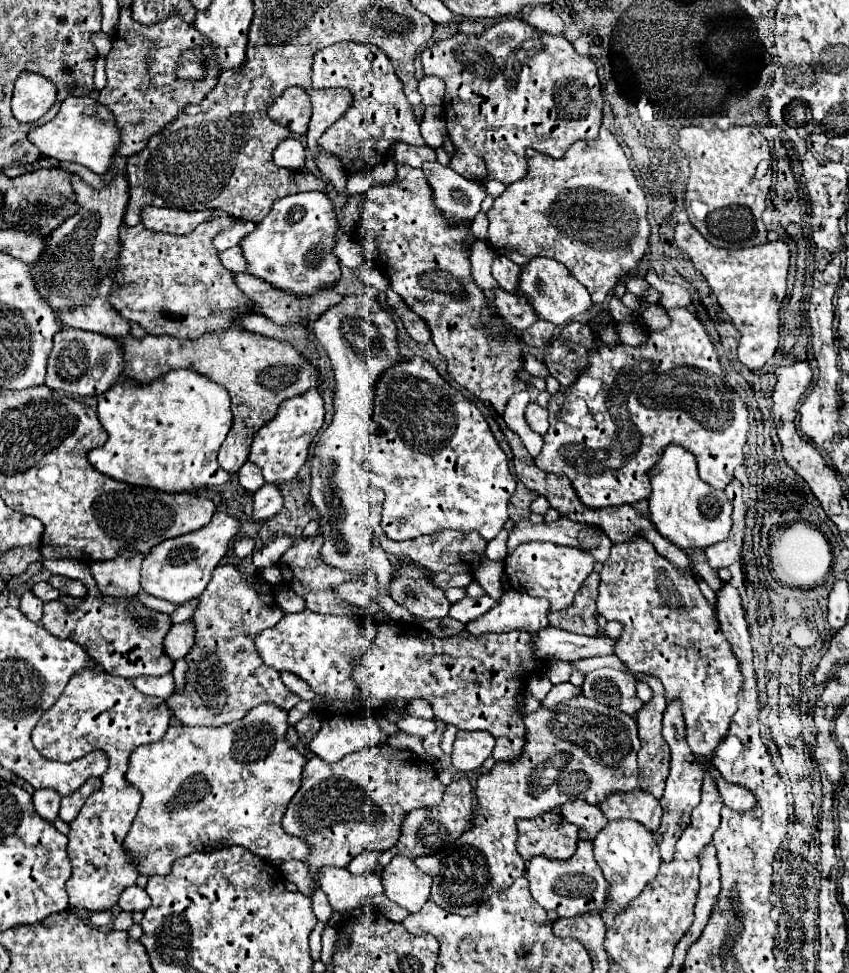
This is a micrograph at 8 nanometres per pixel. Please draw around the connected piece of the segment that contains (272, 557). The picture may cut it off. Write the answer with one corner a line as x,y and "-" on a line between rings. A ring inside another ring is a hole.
277,537
273,539
271,543
267,543
265,547
257,549
251,557
253,557
253,563
257,569
263,569
263,567
269,567
269,565
277,565
279,557
289,549
289,545
293,543
293,539
289,537

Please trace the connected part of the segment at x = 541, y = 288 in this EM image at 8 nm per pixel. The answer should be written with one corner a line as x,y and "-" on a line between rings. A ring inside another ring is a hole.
535,257
531,263
523,265
519,289
529,299
535,313
545,321
551,321
553,325
567,325
569,321
577,319
579,315
591,309
591,297
587,289
583,289
583,285
567,269
563,269
563,265
557,263
555,259

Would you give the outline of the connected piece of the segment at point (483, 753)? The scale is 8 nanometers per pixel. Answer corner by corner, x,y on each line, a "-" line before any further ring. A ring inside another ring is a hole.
457,731
455,743
453,743
453,765
459,771
475,771
481,767
481,763
491,757
495,739
491,733
483,731

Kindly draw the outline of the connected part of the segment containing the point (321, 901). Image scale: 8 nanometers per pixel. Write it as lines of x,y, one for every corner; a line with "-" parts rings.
317,889
315,895
313,895
313,911
315,911
317,919
323,921
323,923
327,923
331,913
333,913
333,909
331,909
331,905
329,905
329,901
327,901
327,897
321,889

